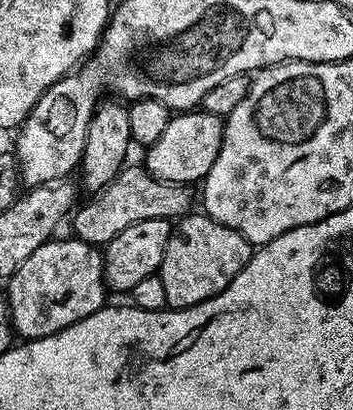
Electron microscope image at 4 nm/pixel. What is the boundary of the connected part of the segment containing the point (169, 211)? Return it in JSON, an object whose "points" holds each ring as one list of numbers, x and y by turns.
{"points":[[127,164,118,172,116,179,108,183,108,187,89,198,87,205,79,204,73,210,73,236,95,247,105,247,112,239,116,239,116,235,120,235,120,231,124,231,124,227,132,227,132,223,144,223,144,219,170,221,191,212,190,192,185,185,156,179,141,164]]}

